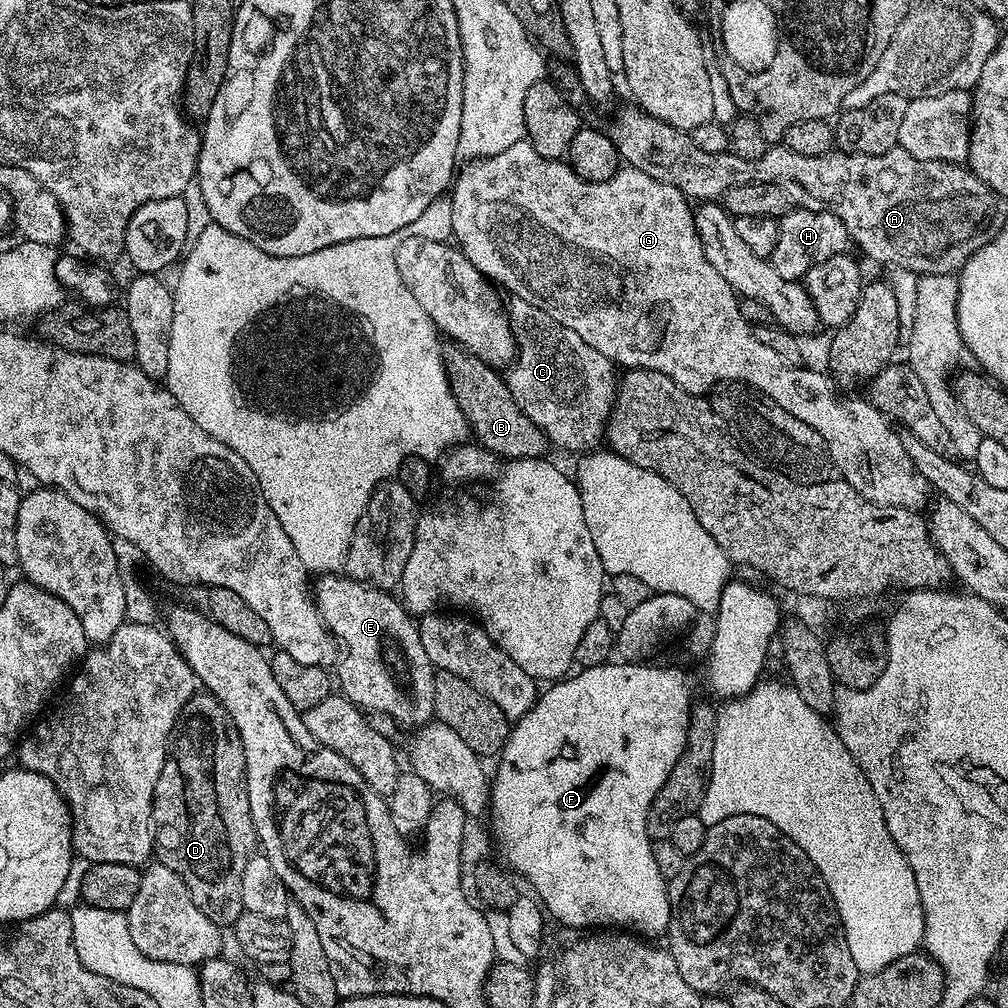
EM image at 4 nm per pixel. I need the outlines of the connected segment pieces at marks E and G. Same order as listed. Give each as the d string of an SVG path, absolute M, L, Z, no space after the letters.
M324 574L319 577L320 580L315 581L314 584L314 599L316 601L316 609L320 612L320 617L324 620L324 624L332 631L333 636L342 645L348 653L343 653L342 659L339 661L338 669L340 668L340 680L338 676L338 688L342 695L348 701L355 704L357 708L363 710L365 713L373 714L372 712L380 712L381 717L387 718L397 725L405 724L406 727L412 728L411 730L419 729L421 726L429 723L434 716L434 678L436 672L432 667L430 658L426 658L426 650L422 650L422 638L420 637L420 629L417 621L413 619L408 611L404 608L403 603L391 591L383 588L372 588L368 584L359 584L357 580L348 579L344 574Z
M523 139L514 146L506 146L506 150L502 150L502 154L481 156L479 160L467 161L455 173L454 183L450 188L450 199L454 218L452 236L465 258L474 262L474 266L478 266L478 270L487 276L489 281L499 285L501 289L503 289L502 287L509 288L512 296L530 302L530 306L538 306L538 310L546 310L546 314L550 314L550 318L554 318L554 322L562 322L562 326L574 330L574 334L578 334L578 338L582 338L582 342L586 342L586 346L594 346L594 350L598 350L598 354L606 354L606 358L610 358L613 364L624 370L630 368L658 370L662 374L666 374L666 378L678 382L678 386L682 386L682 390L697 394L711 393L721 382L748 385L751 389L770 397L788 414L793 414L799 421L806 422L812 429L818 430L827 444L833 467L839 477L854 487L854 490L857 490L858 494L861 494L867 501L878 505L920 508L922 507L920 505L927 500L930 485L918 474L916 467L910 462L906 448L902 445L899 431L884 413L878 411L867 399L852 398L850 394L840 394L844 396L837 397L834 392L834 390L836 391L835 385L827 373L804 368L805 366L800 364L788 363L770 346L763 345L758 338L754 338L753 325L749 324L741 314L740 300L736 292L726 282L726 278L722 278L722 274L718 274L714 270L714 266L710 266L710 258L706 258L700 231L696 229L696 214L693 205L682 190L678 190L666 182L658 182L658 178L650 178L650 174L642 174L642 170L627 166L621 167L620 171L614 174L614 178L610 178L606 182L586 182L582 178L578 178L578 174L574 174L572 167L563 159L542 158L542 154L538 154L538 150L534 150L534 146L529 144L527 139Z

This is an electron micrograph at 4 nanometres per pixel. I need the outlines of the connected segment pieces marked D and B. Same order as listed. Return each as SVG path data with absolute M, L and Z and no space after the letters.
M197 694L182 706L182 710L176 719L176 725L172 731L172 738L168 741L168 757L164 759L162 774L158 774L158 786L154 786L154 802L152 803L152 843L154 845L154 856L159 863L165 864L182 882L186 882L186 890L190 890L190 898L194 898L194 906L210 918L210 922L217 924L221 930L231 929L245 910L242 906L242 870L246 870L246 862L258 848L254 822L250 818L250 798L246 786L246 770L244 769L244 747L240 741L238 730L234 722L228 716L228 711L222 704L216 701L211 694Z
M459 346L449 347L445 351L444 365L452 384L452 397L462 410L475 443L505 461L538 460L549 455L550 445L546 434L542 434L542 430L538 430L538 426L534 426L534 422L518 410L518 402L514 402L510 394L507 379L501 373L499 376L493 365Z

